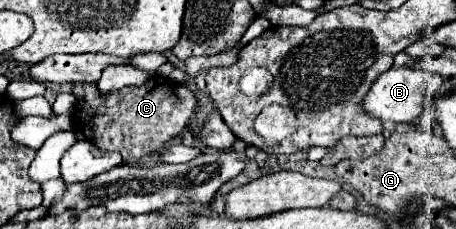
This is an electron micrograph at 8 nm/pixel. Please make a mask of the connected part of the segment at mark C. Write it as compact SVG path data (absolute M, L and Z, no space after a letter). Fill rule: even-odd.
M161 75L149 77L139 87L125 87L117 91L119 99L113 105L105 101L97 83L73 83L73 95L77 99L73 111L73 131L91 129L89 141L103 151L121 153L123 163L137 163L141 157L163 149L191 125L199 109L199 99L189 87L185 87L185 83L175 83Z

